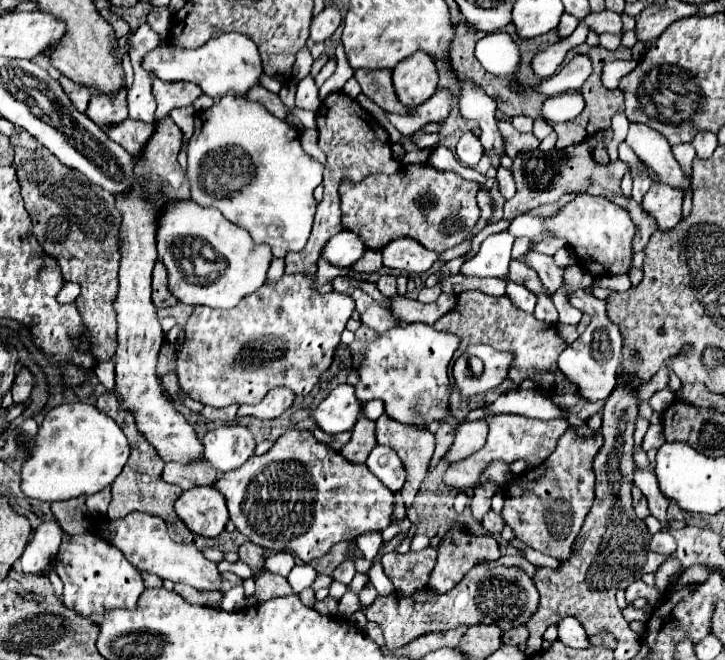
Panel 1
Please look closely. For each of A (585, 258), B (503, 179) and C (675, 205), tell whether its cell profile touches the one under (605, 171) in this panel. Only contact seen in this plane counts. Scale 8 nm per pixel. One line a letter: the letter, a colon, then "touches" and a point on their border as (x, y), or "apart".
A: touches (617, 205)
B: touches (515, 185)
C: touches (650, 214)

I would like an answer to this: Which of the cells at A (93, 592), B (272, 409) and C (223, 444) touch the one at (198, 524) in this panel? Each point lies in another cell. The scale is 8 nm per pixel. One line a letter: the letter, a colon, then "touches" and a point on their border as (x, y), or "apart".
A: apart
B: apart
C: apart

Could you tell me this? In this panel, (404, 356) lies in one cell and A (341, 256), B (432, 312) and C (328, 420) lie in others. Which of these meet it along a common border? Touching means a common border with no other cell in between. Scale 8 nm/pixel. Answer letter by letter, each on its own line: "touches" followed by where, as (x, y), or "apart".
A: apart
B: touches (417, 321)
C: touches (356, 395)

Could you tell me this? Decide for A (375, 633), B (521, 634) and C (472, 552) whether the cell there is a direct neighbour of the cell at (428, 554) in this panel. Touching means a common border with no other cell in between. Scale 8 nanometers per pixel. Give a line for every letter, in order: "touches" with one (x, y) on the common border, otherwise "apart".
A: apart
B: apart
C: touches (433, 566)

